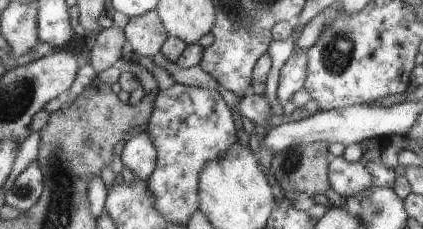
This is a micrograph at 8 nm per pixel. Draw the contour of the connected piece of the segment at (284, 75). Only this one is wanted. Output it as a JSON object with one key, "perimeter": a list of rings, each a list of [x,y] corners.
{"perimeter":[[[294,49],[292,51],[290,58],[280,68],[276,100],[284,104],[304,86],[308,62],[309,52],[306,49]]]}

